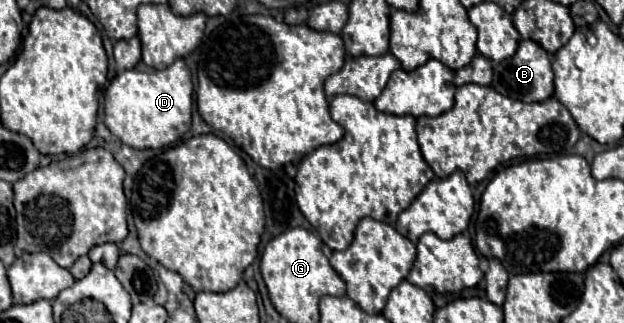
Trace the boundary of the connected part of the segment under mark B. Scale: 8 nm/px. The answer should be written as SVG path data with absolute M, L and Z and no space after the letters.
M521 40L517 52L499 62L493 64L493 82L491 86L513 100L521 100L521 102L541 102L547 100L553 94L553 70L551 70L551 60L549 54L533 40Z

